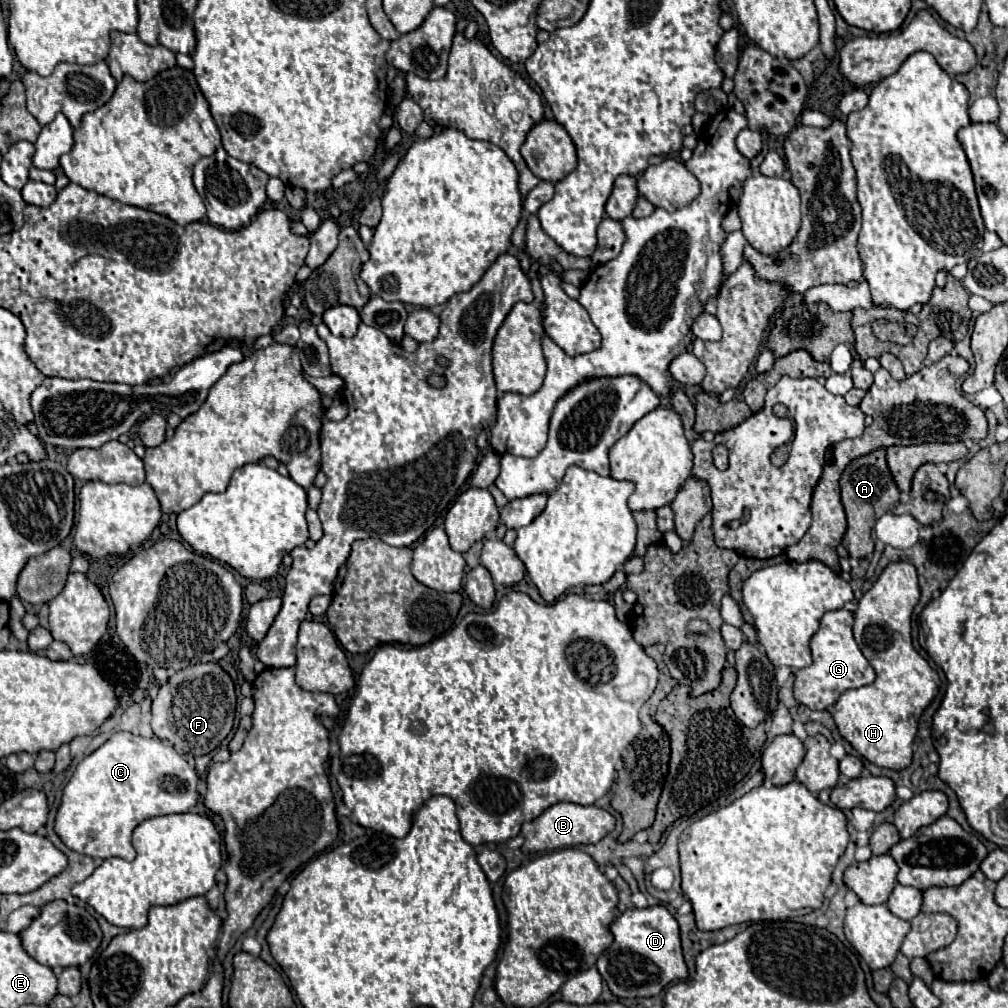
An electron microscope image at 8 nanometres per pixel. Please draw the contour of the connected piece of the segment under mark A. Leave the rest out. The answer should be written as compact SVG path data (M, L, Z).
M875 450L871 454L859 456L849 462L849 466L841 474L841 502L847 514L847 532L843 536L843 546L847 548L851 558L869 558L873 554L873 538L871 530L879 514L889 512L899 502L899 488L889 472L885 450Z

